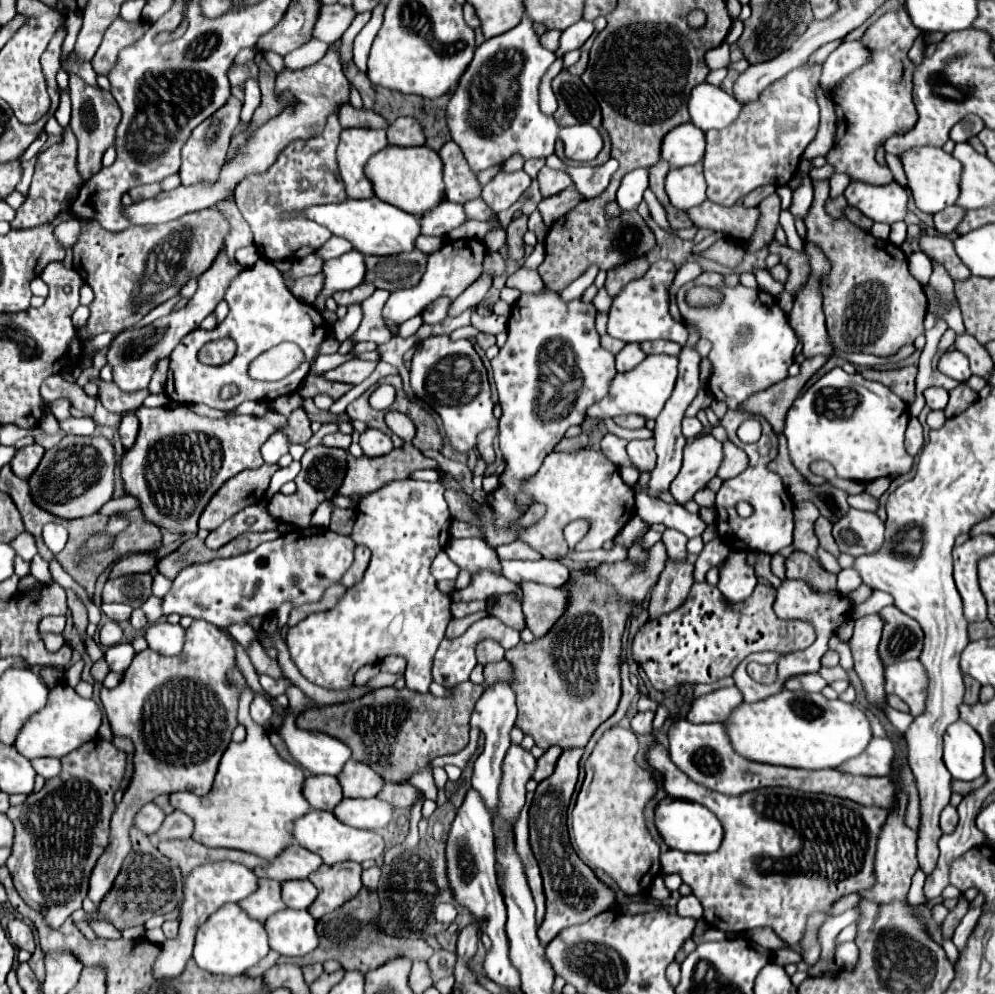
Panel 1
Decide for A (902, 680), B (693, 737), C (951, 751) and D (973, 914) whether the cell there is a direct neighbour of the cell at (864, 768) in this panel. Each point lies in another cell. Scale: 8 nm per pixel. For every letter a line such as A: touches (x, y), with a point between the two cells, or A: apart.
A: apart
B: touches (859, 775)
C: apart
D: apart

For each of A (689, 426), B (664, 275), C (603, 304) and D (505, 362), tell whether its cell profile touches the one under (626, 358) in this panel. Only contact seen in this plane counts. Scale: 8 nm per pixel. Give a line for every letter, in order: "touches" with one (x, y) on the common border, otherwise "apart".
A: apart
B: touches (633, 342)
C: apart
D: touches (615, 363)

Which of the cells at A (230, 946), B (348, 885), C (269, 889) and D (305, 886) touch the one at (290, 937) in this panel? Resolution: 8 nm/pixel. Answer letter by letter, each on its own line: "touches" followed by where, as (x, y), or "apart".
A: touches (267, 936)
B: touches (311, 915)
C: touches (274, 912)
D: touches (296, 908)

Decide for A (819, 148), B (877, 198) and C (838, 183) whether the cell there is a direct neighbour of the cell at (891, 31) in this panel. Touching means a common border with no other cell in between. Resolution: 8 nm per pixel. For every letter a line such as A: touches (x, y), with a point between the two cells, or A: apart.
A: touches (835, 124)
B: touches (872, 183)
C: touches (845, 173)

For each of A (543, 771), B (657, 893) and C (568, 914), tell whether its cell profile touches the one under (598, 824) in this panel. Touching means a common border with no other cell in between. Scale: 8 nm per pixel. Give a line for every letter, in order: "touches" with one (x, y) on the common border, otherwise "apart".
A: apart
B: touches (651, 884)
C: touches (579, 857)

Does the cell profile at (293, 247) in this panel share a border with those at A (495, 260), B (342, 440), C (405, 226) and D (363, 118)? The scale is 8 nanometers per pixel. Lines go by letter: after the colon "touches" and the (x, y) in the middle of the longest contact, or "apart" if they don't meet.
A: apart
B: apart
C: touches (317, 222)
D: touches (339, 117)

